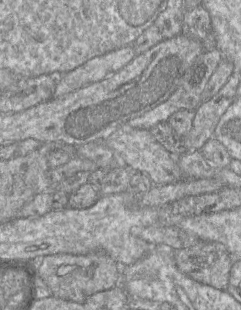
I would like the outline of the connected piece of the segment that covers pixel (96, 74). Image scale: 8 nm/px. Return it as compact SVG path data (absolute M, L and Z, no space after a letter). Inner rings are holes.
M127 45L96 56L77 68L62 73L52 98L59 98L113 75L132 61L136 55L133 45Z

